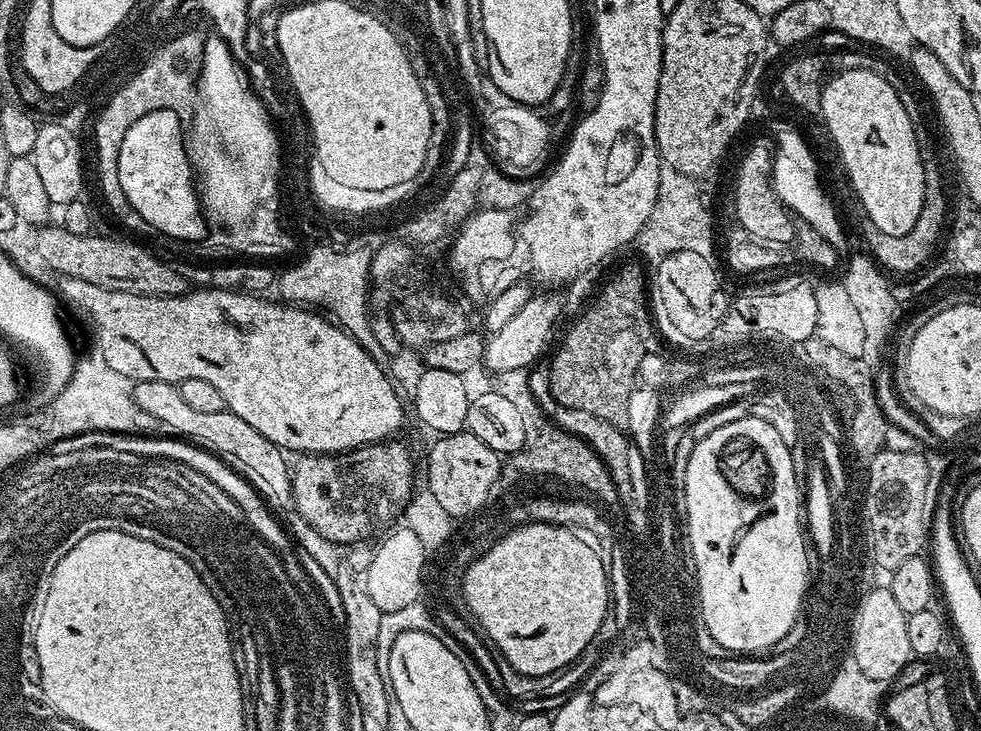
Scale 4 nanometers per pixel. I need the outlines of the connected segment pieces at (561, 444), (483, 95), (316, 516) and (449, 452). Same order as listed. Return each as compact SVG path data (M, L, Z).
M547 427L536 437L533 435L520 451L510 456L513 470L524 476L553 476L564 484L573 484L574 487L589 492L588 496L601 505L615 505L618 500L616 487L596 451L585 440L565 432L563 428Z
M474 58L459 60L459 75L463 77L467 95L480 111L480 124L484 127L482 140L491 163L496 168L500 167L499 175L513 176L516 182L528 182L539 177L545 171L544 155L547 154L548 143L552 140L552 128L548 125L547 118L540 113L543 111L531 104L519 104L514 98L502 94L492 77Z
M389 438L378 444L365 444L362 448L353 448L351 452L344 454L304 454L299 457L300 460L296 466L291 469L291 484L292 484L292 502L295 511L300 511L300 516L305 520L307 527L317 532L324 539L332 540L333 543L343 546L353 546L359 540L364 540L368 536L368 531L371 528L376 528L379 524L384 524L396 511L398 513L408 504L413 498L412 491L412 456L408 453L408 448L404 444L399 444L399 439Z
M467 430L440 436L428 452L428 488L430 496L453 518L472 518L481 511L500 476L502 456Z

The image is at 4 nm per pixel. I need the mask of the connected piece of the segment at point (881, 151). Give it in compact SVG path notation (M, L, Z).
M846 70L828 81L820 99L819 115L824 116L824 124L840 151L840 160L848 171L848 180L860 199L866 215L872 219L871 227L882 234L901 236L918 222L924 201L924 160L920 157L920 144L916 141L914 118L902 106L894 86L886 82L879 72L870 70Z

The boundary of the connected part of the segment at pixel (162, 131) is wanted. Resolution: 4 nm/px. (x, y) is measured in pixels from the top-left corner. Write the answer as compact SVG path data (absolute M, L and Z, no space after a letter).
M169 108L138 118L126 130L122 150L118 150L118 178L130 206L149 229L157 228L162 235L179 242L199 242L205 238L206 221L194 183L186 132L180 129L180 124L181 116Z

